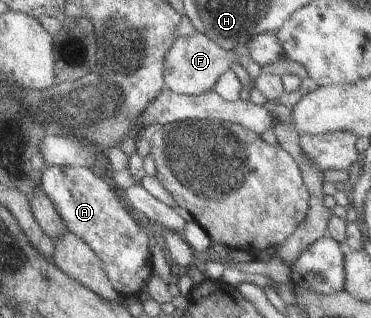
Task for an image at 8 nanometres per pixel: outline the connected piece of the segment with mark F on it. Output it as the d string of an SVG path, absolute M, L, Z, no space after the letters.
M194 32L192 36L184 35L174 39L164 55L163 88L176 94L196 95L211 90L212 85L222 72L237 62L238 52L224 50L214 44L205 34Z

